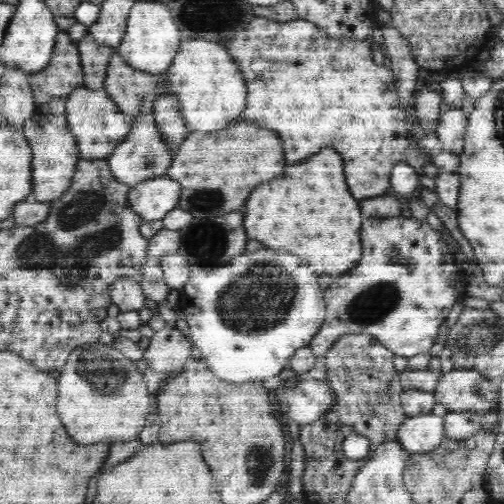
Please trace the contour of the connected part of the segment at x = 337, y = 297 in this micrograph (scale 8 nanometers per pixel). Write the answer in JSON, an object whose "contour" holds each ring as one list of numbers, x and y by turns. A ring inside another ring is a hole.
{"contour":[[407,212,392,219,370,217,364,220,362,248,364,254,358,268,334,278,334,282,324,292,327,306,325,323,310,342,311,351,319,359,323,359,339,337,348,333,361,333,374,337,394,355,411,357,428,353,434,346,440,325,447,320,452,306,465,296,465,287,453,282,458,274,454,266,458,264,457,255,448,249,441,234,431,228,426,219,416,219],[390,248,398,251,394,260,386,253]]}

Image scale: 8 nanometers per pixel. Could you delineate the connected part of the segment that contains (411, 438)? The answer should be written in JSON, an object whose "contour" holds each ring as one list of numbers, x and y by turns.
{"contour":[[432,412,408,417,396,436,411,455,434,450,444,438,445,419]]}

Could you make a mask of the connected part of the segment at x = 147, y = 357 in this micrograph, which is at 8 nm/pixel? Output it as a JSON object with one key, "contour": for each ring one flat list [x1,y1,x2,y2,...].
{"contour":[[165,326,150,339,150,346,145,349,139,364,139,370,145,374,150,395,159,394,159,386,172,376,172,372,180,372,192,356,192,344,177,328]]}

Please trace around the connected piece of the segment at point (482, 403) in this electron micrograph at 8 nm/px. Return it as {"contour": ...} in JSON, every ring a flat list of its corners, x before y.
{"contour":[[453,369,443,374,433,394,435,403,444,405,448,411,473,411,482,416,490,410,499,410,500,396,492,391,492,380,486,379,476,370]]}

